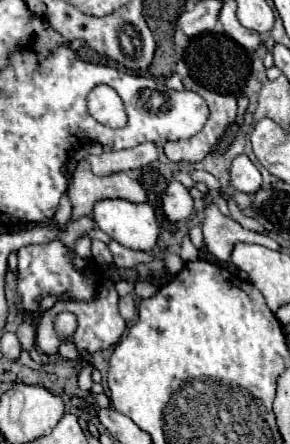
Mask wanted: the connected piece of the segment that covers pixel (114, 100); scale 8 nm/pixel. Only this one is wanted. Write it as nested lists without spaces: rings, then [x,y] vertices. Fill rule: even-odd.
[[[96,86],[96,88],[88,94],[88,110],[90,110],[90,114],[92,114],[100,124],[108,124],[110,128],[122,128],[122,126],[126,126],[126,122],[128,122],[126,110],[124,110],[124,102],[122,102],[122,98],[116,94],[116,90],[112,90],[110,86]]]

